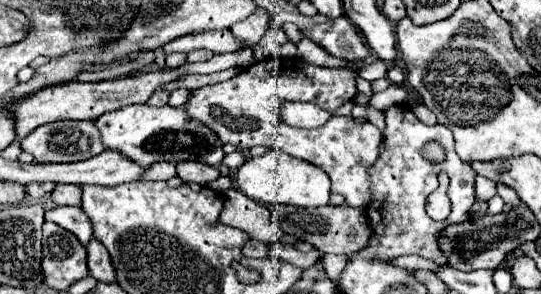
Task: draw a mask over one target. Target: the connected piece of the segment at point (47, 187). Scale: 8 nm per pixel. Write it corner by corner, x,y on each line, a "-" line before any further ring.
43,182
43,184
27,184
27,194
31,196
31,198
35,198
35,200
39,200
39,198
47,198
51,192
53,192
53,188
55,188
57,184
53,184
53,182

